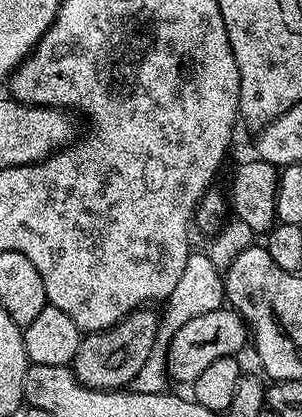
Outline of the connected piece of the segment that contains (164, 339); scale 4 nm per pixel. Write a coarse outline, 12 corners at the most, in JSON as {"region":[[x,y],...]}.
{"region":[[192,252],[165,301],[157,342],[130,385],[169,389],[166,350],[184,323],[225,303],[225,279]]}

